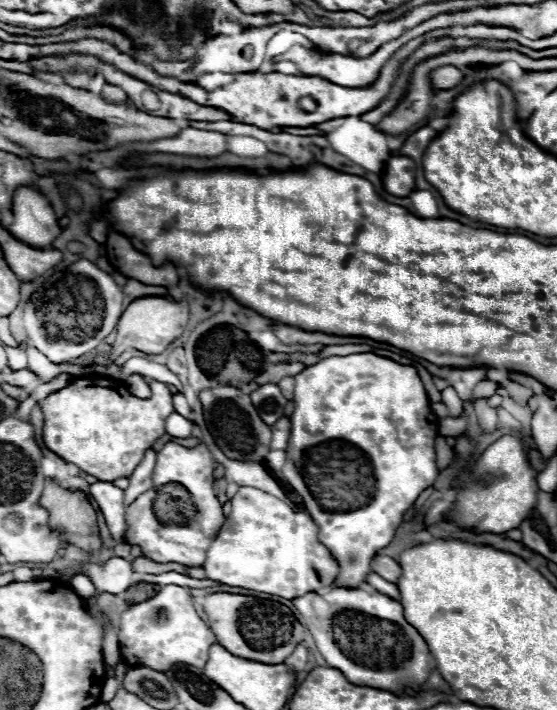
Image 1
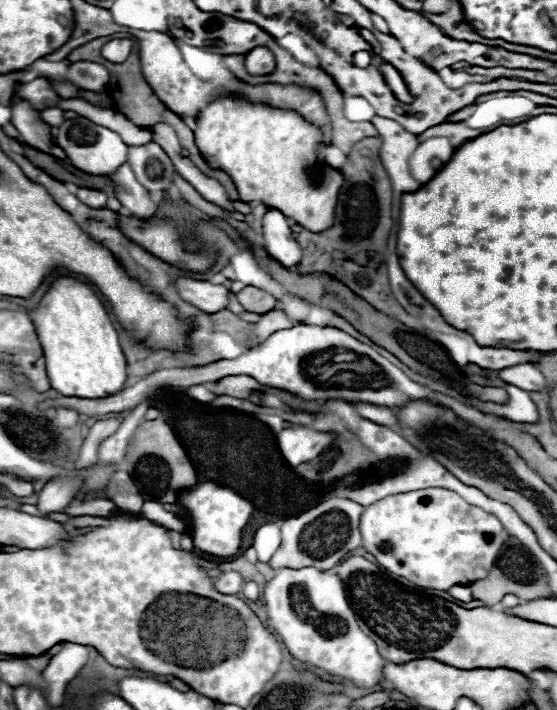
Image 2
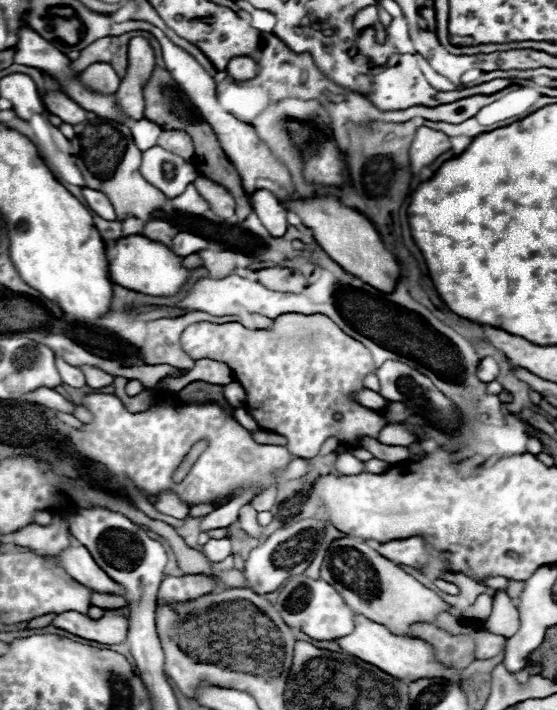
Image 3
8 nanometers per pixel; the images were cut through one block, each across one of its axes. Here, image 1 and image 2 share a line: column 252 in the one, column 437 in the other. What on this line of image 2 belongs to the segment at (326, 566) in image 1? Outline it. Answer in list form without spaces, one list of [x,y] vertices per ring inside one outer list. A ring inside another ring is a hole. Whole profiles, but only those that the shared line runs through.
[[[446,488],[392,494],[370,504],[362,512],[360,534],[362,546],[384,570],[420,588],[444,592],[456,584],[486,578],[504,542],[504,528],[498,518]]]

